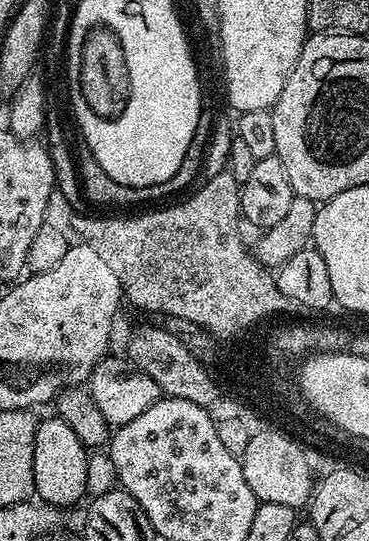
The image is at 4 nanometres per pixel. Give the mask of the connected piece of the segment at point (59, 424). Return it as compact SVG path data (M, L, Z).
M50 416L40 421L33 440L33 480L34 493L51 506L71 506L87 494L85 472L87 471L88 447L77 440L77 432L65 424L58 416Z

